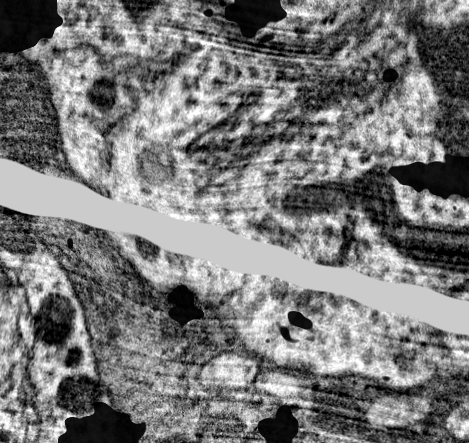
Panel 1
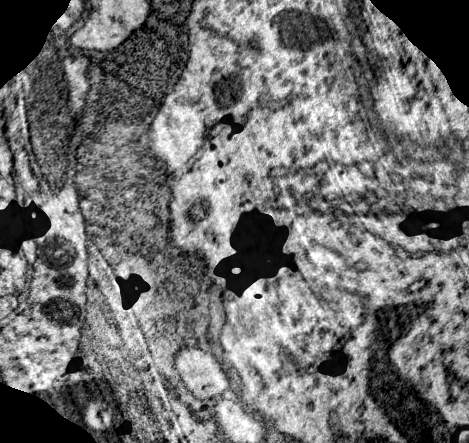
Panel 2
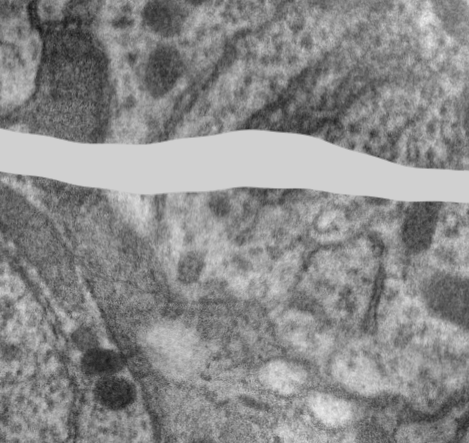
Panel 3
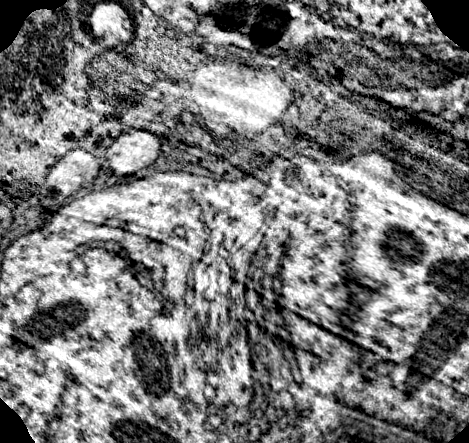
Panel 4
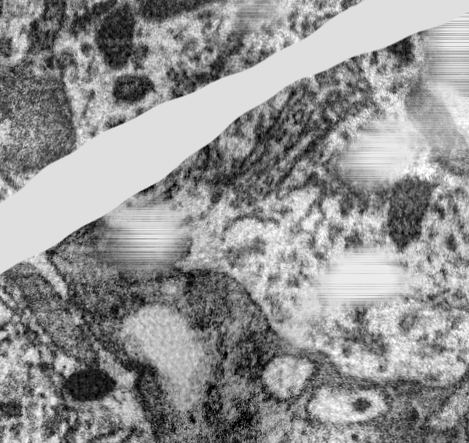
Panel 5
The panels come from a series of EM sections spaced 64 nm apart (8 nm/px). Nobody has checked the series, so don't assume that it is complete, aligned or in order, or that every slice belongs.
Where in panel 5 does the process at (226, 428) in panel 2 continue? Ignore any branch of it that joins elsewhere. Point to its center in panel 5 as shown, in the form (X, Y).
(343, 404)

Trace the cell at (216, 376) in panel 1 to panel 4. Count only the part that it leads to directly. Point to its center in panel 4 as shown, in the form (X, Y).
(131, 153)

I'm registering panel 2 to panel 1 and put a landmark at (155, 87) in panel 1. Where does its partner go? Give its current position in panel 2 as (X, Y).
(267, 108)

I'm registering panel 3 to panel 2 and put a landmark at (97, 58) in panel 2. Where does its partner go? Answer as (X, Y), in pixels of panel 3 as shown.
(23, 118)

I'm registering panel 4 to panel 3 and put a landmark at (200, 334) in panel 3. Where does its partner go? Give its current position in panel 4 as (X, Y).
(234, 124)

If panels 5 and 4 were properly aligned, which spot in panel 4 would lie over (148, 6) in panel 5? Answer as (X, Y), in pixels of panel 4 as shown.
(451, 331)

